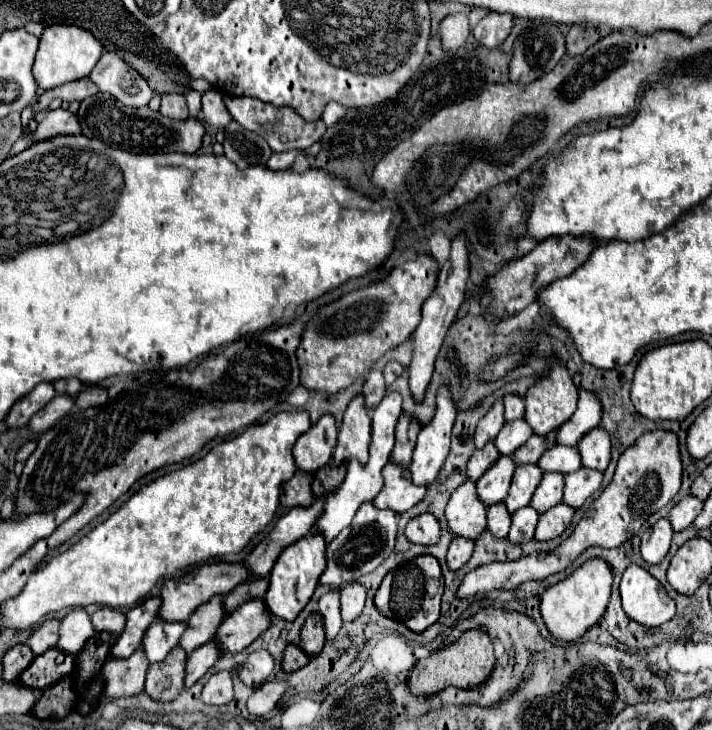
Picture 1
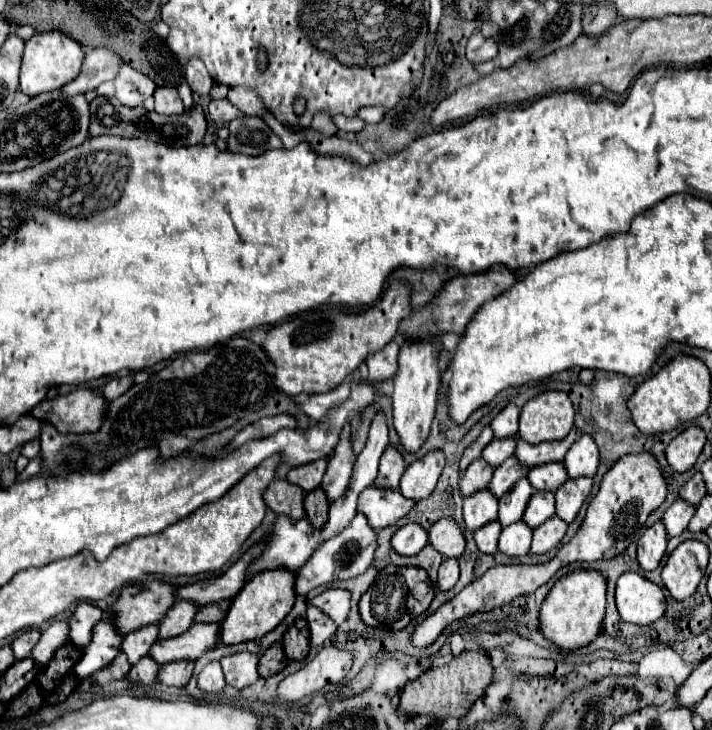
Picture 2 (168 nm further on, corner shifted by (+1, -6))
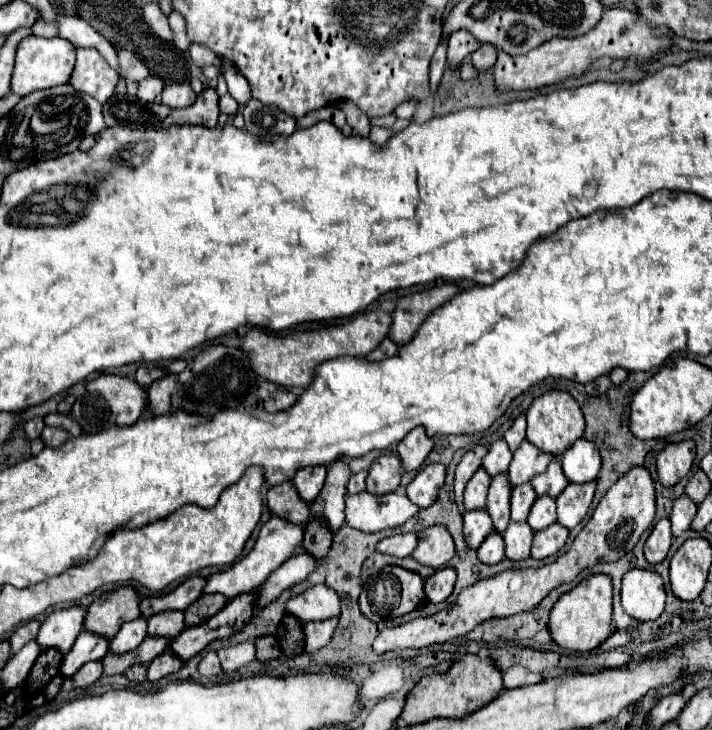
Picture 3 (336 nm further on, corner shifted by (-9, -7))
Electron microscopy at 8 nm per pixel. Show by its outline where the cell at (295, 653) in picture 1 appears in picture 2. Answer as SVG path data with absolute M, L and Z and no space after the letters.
M274 643L274 647L264 651L264 655L260 657L260 675L268 679L268 677L280 673L286 665L288 665L288 659L284 655L282 643Z

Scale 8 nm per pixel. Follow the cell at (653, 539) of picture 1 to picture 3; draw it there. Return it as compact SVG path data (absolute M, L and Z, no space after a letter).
M662 518L650 532L646 544L644 544L644 558L652 564L658 564L666 558L668 550L672 544L672 534L670 534L670 520Z

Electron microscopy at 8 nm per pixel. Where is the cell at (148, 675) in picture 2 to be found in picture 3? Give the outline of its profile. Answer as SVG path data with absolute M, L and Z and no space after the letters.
M134 664L124 672L124 676L132 682L144 682L146 680L146 666L144 664Z

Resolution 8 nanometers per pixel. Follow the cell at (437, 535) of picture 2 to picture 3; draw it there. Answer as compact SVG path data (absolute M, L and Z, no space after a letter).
M428 526L418 532L418 548L412 558L424 566L440 568L454 556L454 542L444 526Z

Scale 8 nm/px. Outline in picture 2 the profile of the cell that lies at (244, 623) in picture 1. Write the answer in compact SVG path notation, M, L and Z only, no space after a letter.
M194 623L184 635L174 639L160 639L150 651L150 655L158 663L172 663L176 659L198 661L210 649L220 647L220 639L216 639L216 631L220 631L220 623Z

